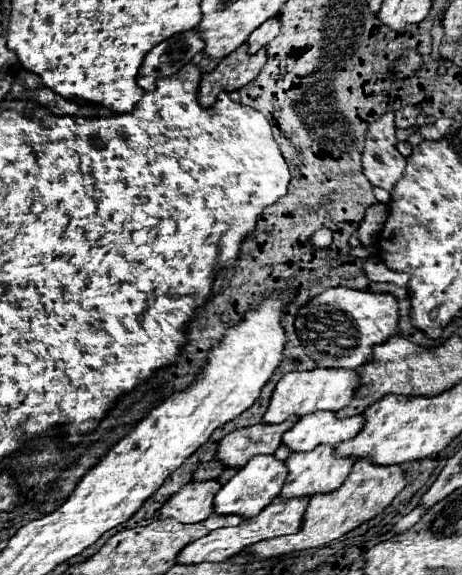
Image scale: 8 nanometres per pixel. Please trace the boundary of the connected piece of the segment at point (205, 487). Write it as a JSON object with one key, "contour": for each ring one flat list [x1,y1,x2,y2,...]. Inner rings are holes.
{"contour":[[219,481,187,483,159,511,161,519,177,519,181,523,197,523,213,513,213,497,221,489]]}

